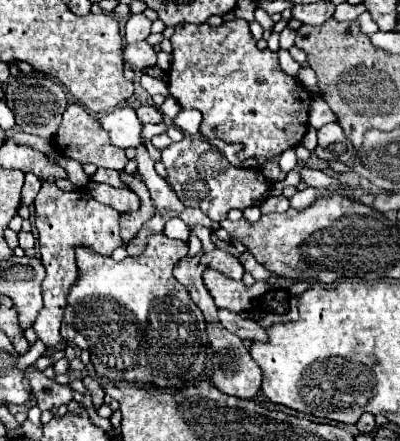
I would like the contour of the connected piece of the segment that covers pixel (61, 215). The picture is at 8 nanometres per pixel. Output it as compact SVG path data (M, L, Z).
M42 181L42 189L38 191L34 207L36 207L36 221L76 221L76 223L36 223L38 241L40 241L40 259L42 259L42 265L46 267L46 279L42 283L44 307L34 321L34 331L38 333L38 339L44 341L48 349L54 349L56 343L60 341L60 323L66 309L68 289L78 279L74 249L76 245L92 245L98 253L110 256L117 247L122 245L120 227L118 227L120 213L108 205L94 201L82 191L64 193L54 183L48 183L48 181Z

